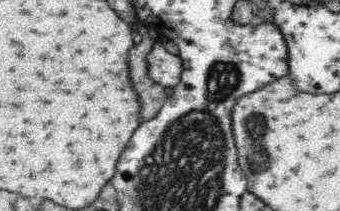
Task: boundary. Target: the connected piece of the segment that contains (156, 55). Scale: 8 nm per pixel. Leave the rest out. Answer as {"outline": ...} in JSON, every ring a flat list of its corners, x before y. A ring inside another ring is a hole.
{"outline":[[159,42,151,46,151,52,147,54,147,71,153,81,164,87,174,87,179,84,183,69,178,54,171,54]]}

